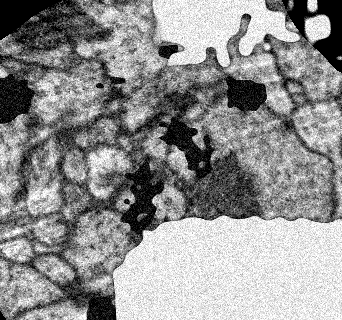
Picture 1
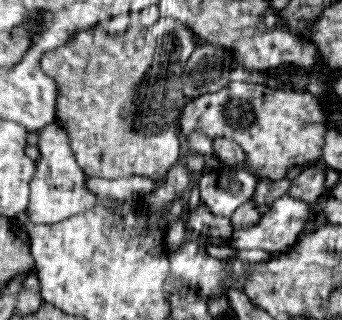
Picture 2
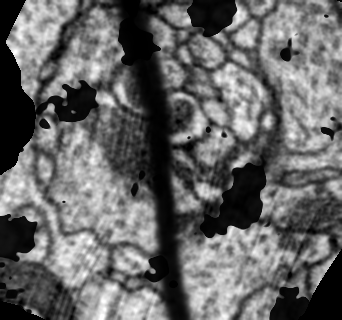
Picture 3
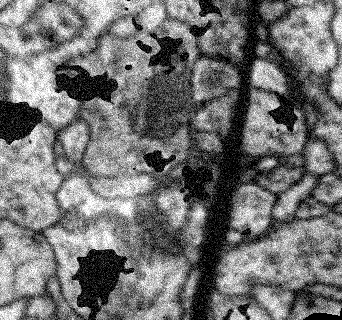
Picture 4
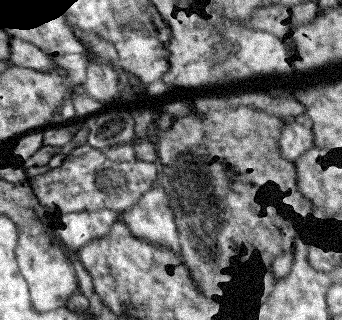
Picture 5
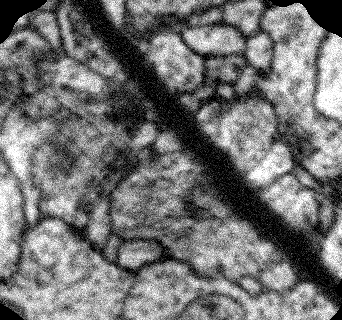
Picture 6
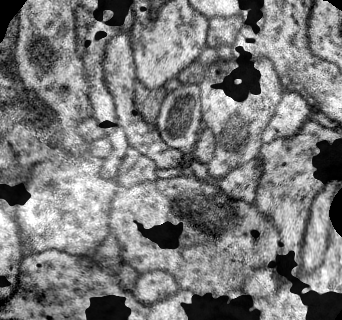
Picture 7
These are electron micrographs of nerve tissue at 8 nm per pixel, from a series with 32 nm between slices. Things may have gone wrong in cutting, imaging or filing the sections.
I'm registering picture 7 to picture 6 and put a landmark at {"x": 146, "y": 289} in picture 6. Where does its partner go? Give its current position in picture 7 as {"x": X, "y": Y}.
{"x": 160, "y": 319}

